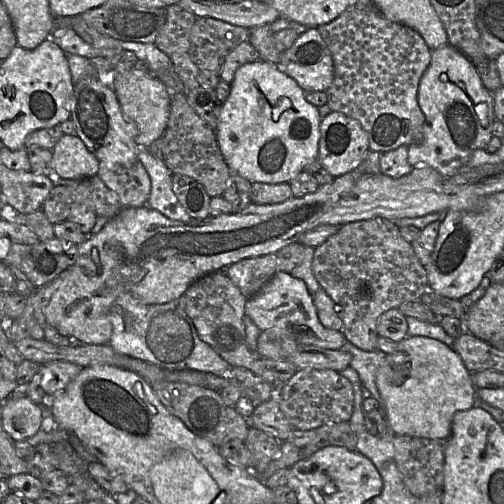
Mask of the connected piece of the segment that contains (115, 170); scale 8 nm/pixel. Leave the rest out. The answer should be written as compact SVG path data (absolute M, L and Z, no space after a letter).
M99 161L97 175L109 189L118 194L123 207L147 205L151 179L140 161L130 167Z

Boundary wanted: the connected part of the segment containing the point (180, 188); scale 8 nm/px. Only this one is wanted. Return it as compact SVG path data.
M172 173L172 190L180 204L193 219L210 217L211 197L205 187L192 177Z

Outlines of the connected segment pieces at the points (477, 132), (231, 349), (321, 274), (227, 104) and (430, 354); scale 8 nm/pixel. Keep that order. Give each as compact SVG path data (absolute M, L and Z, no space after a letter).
M448 44L431 50L430 62L420 77L417 100L425 121L421 140L408 146L408 162L413 167L427 165L450 177L476 149L486 149L496 119L493 95L484 87L475 65L459 50Z
M213 272L194 282L182 295L185 299L185 311L193 321L202 341L211 346L231 367L240 367L251 371L261 378L262 357L252 351L246 343L244 317L248 298L234 285L224 273Z
M383 218L350 222L340 226L334 235L314 251L313 273L338 307L344 325L342 332L347 341L364 351L378 350L377 324L383 312L397 308L404 302L420 301L429 288L426 268L419 261L411 243L401 236L399 229L394 221Z
M263 59L246 63L240 66L234 75L234 79L230 84L230 93L228 98L222 102L217 126L215 128L215 134L217 142L224 160L228 167L231 169L231 173L235 172L240 176L254 182L262 182L268 184L279 184L279 183L290 183L299 173L304 171L304 168L311 161L318 159L318 147L320 139L320 122L321 115L318 107L307 101L305 97L305 91L302 90L295 80L287 76L285 73L280 71L276 64L271 64Z
M408 336L398 342L396 349L386 354L380 364L376 384L384 402L384 418L397 435L431 439L449 437L454 414L476 404L476 387L460 356L445 343L425 336Z

